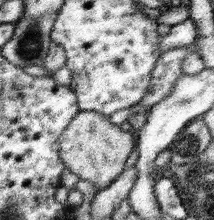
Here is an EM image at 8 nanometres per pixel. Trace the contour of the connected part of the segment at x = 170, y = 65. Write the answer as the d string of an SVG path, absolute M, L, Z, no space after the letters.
M194 43L189 48L173 49L160 55L160 59L152 71L151 86L148 88L148 93L143 102L138 105L151 108L155 106L155 103L160 103L167 97L167 94L170 94L174 83L183 75L180 66L189 53L196 53Z

